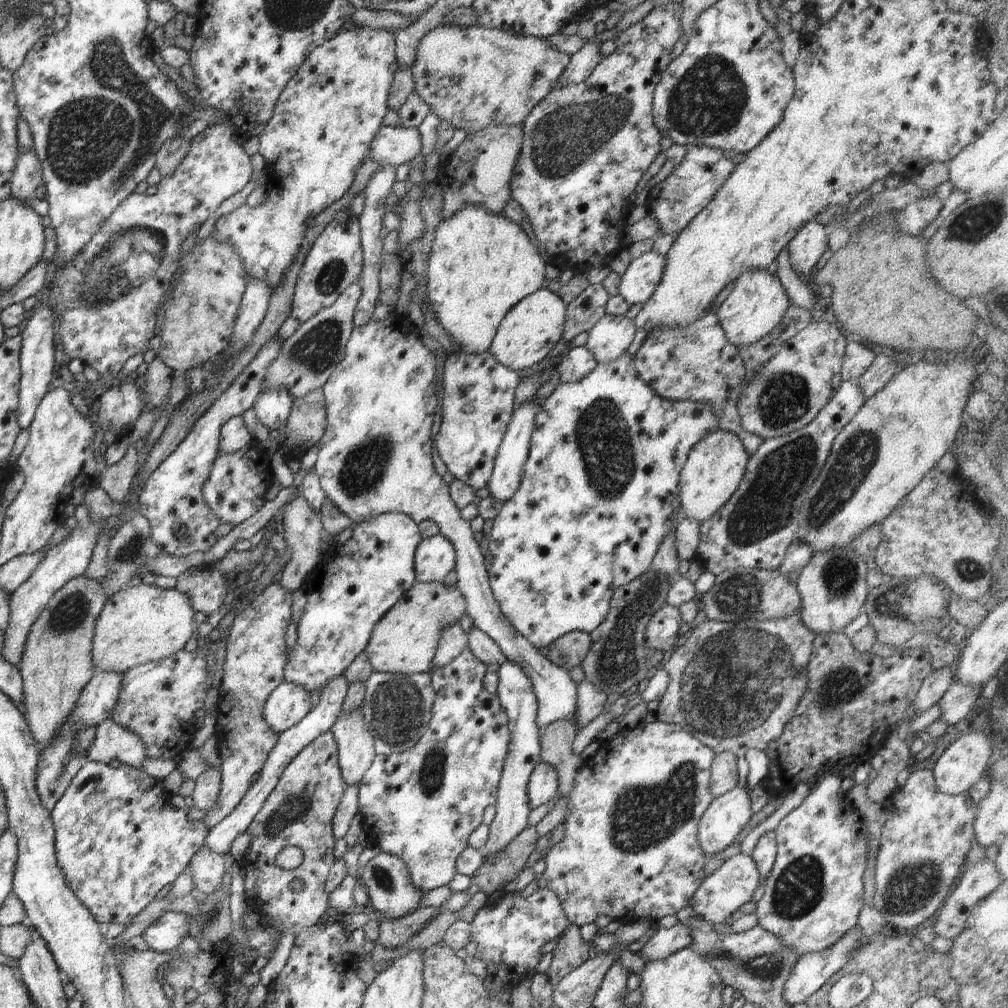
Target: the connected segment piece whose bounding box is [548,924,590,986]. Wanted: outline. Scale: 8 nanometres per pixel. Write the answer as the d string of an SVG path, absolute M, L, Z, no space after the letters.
M570 924L566 928L553 950L553 955L548 976L551 984L555 986L566 974L590 959L590 946L582 940L580 927Z

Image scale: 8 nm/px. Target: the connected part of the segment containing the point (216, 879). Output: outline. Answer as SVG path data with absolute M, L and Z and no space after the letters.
M205 845L192 856L191 864L188 866L192 874L191 882L195 886L195 893L200 896L212 894L222 886L224 873L224 856L212 852Z

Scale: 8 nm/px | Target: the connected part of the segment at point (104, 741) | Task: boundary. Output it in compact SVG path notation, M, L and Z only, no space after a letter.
M112 718L98 724L92 746L88 748L85 760L109 764L110 760L118 760L122 764L141 768L146 759L146 746L128 728L122 728Z

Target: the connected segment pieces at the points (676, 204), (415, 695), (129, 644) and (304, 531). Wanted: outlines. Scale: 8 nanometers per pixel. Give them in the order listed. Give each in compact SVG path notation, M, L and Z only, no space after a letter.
M692 145L684 160L674 171L656 186L651 192L646 204L647 210L660 222L661 234L676 237L689 223L714 199L720 186L728 180L735 165L724 156L722 150Z
M373 673L365 682L364 693L360 712L374 738L376 754L401 754L414 748L428 728L435 700L428 673Z
M133 582L128 588L107 598L96 620L92 648L94 668L126 673L140 664L176 655L197 632L194 613L188 596L180 590L163 590L156 585Z
M303 497L294 498L288 503L282 516L284 517L282 518L283 533L285 534L285 542L290 547L291 557L290 562L286 564L284 572L282 572L279 584L284 590L294 593L300 589L306 577L319 564L322 551L321 538L324 531L319 513Z

